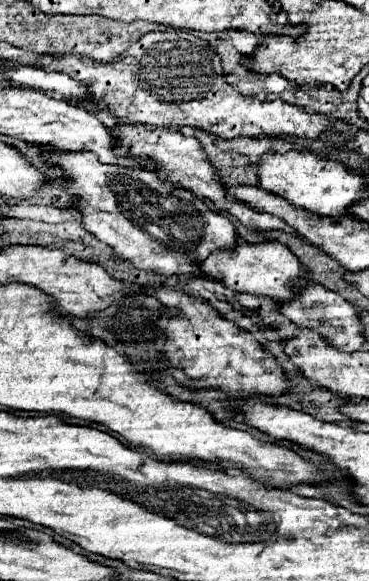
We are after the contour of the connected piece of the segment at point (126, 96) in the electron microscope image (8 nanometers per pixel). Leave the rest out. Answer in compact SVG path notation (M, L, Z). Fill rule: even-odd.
M155 31L155 33L145 33L133 47L129 47L119 59L113 63L95 63L93 59L79 59L73 55L67 57L53 57L49 65L41 65L51 71L63 71L71 75L73 79L79 79L87 83L91 89L93 101L81 103L85 109L99 109L107 111L115 117L121 117L123 121L129 123L145 123L145 125L155 125L155 127L171 127L171 125L191 125L203 131L209 131L217 137L231 139L231 137L259 137L259 135L297 135L297 137L307 137L315 139L321 131L329 129L331 117L323 117L317 113L307 113L301 107L289 105L281 99L275 101L259 101L257 97L245 97L237 93L221 73L221 59L215 51L209 49L209 43L187 33L187 31Z

